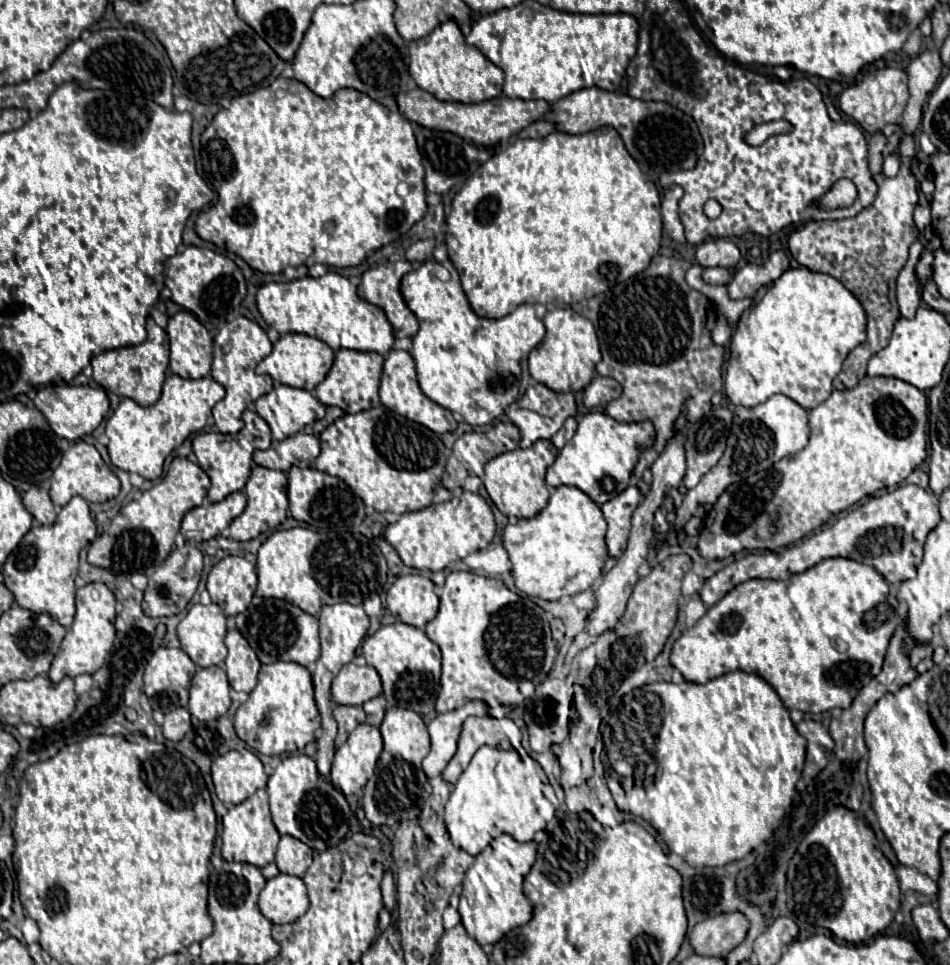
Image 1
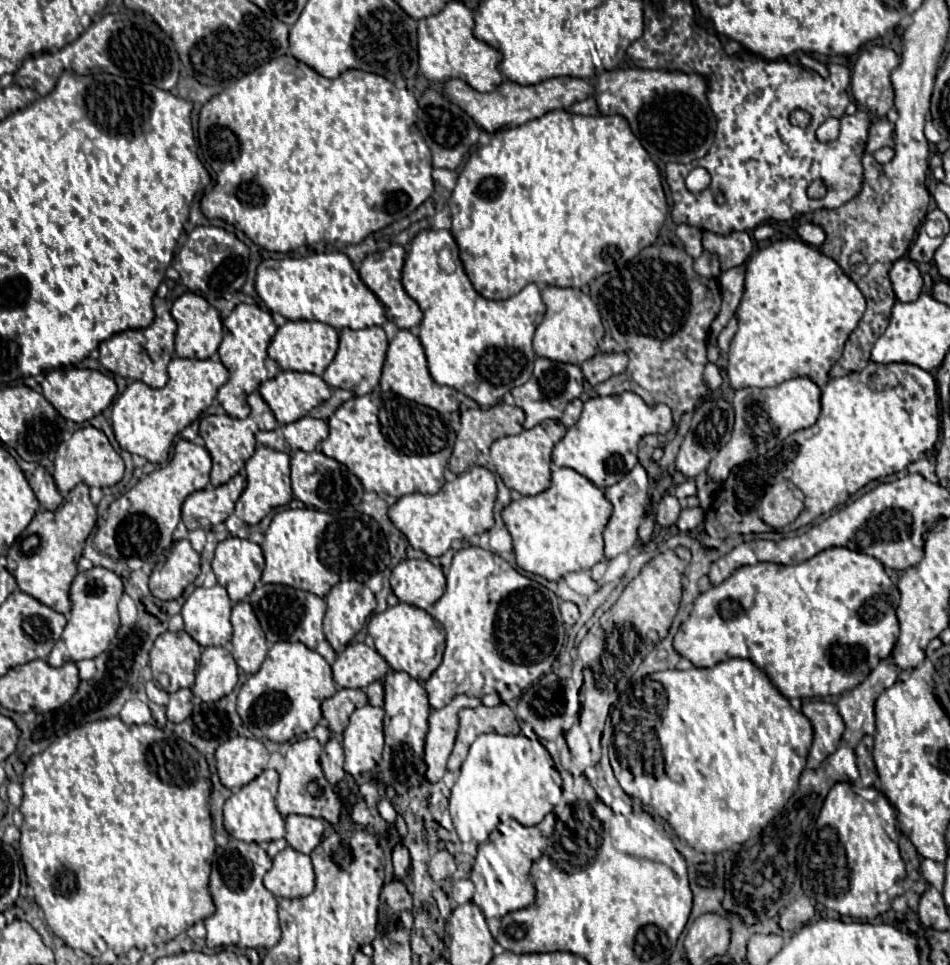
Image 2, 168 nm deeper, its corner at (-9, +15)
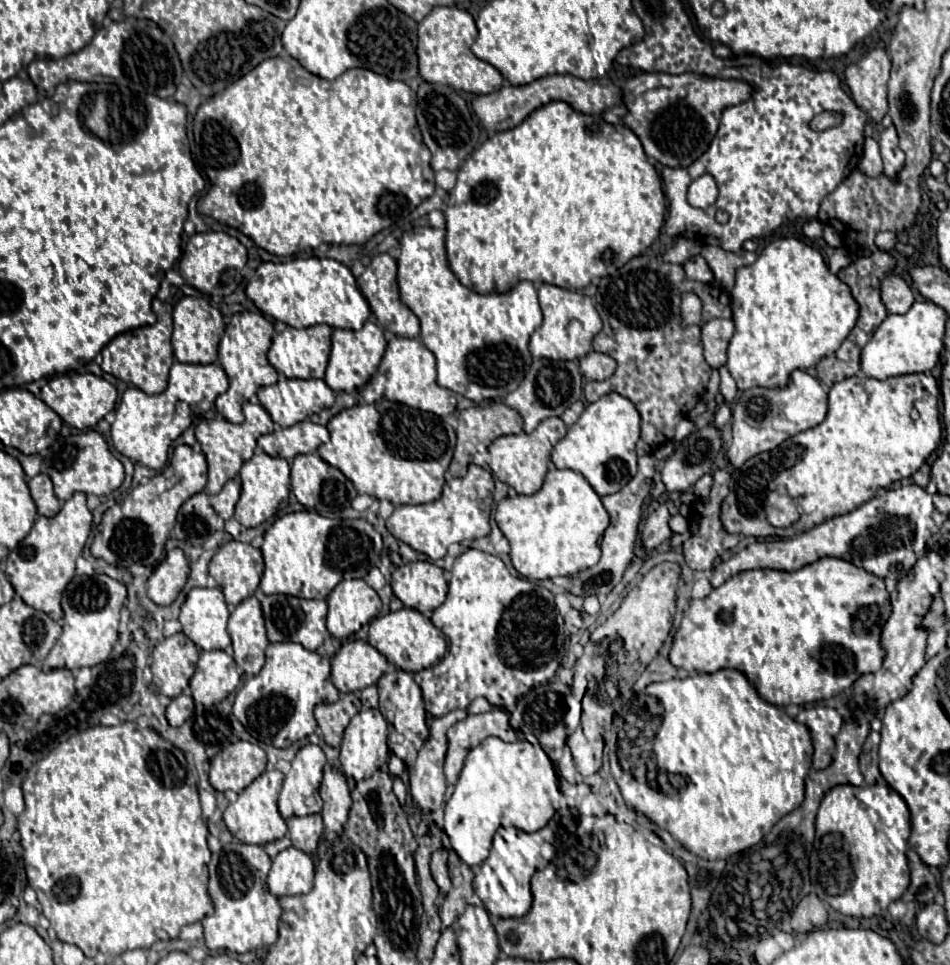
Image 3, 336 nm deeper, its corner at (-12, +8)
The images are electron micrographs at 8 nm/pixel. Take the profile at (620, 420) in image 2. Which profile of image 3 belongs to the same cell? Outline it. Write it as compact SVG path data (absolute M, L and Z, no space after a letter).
M609 393L595 403L589 403L567 435L553 447L551 461L557 469L573 469L581 473L597 495L617 493L637 473L635 445L641 435L641 415L629 399Z

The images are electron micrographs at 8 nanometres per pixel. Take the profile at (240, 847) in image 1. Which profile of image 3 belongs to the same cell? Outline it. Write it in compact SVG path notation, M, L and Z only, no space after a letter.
M265 771L249 787L245 787L239 793L237 801L231 803L223 811L223 821L233 837L237 837L241 843L249 843L249 845L265 845L265 843L271 843L271 841L285 837L287 825L277 811L277 797L281 791L281 783L283 783L283 773Z

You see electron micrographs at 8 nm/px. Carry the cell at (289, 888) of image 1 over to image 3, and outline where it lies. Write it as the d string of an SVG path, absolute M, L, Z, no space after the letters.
M289 847L271 865L267 887L275 897L305 895L313 889L313 861L303 851Z

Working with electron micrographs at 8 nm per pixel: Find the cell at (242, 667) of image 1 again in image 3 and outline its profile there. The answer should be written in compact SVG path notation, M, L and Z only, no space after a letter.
M255 597L241 601L233 609L227 631L233 639L235 663L245 675L257 675L265 665L265 649L269 641L265 635L261 605Z

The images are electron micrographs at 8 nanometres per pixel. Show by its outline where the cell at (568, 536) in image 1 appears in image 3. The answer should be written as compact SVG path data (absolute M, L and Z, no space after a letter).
M553 465L535 495L503 499L497 505L495 519L511 545L513 567L527 579L553 579L593 567L601 557L599 539L609 527L609 513L587 479L581 473Z

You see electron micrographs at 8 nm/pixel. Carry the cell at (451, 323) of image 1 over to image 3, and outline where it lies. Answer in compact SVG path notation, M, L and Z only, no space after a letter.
M415 227L401 237L401 257L399 263L399 289L403 303L421 321L421 339L425 347L437 359L437 383L451 389L475 403L483 401L503 401L511 391L519 387L519 381L527 375L531 367L529 339L533 331L541 325L541 309L537 299L537 289L529 281L521 281L509 293L479 295L457 281L447 263L445 231L433 227Z

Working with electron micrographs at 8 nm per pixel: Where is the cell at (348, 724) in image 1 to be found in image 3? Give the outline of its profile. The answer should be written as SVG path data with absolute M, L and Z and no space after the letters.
M345 693L335 703L329 703L329 705L321 703L315 707L315 717L323 731L323 739L327 745L331 747L341 745L345 727L349 725L351 717L359 713L359 709L361 709L361 701L355 693Z

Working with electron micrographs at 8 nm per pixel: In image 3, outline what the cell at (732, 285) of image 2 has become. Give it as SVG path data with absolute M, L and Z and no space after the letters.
M711 319L699 323L705 361L711 367L721 367L727 361L727 345L733 335L733 319Z

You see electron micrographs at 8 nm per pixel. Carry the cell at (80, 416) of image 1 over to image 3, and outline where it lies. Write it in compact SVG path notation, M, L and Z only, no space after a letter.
M65 373L47 381L47 385L41 389L41 399L53 411L57 411L57 415L71 427L89 429L95 427L109 411L115 409L117 389L111 383L107 383L103 377L91 373Z

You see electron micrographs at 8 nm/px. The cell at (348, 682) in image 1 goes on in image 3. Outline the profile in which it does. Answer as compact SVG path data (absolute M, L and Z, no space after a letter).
M347 641L331 661L331 681L341 693L371 687L389 669L389 661L367 641Z

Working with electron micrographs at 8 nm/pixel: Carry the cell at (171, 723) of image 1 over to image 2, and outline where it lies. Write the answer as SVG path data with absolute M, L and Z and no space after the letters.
M188 688L170 694L170 702L166 704L166 716L170 722L186 720L190 712L192 712L192 692Z

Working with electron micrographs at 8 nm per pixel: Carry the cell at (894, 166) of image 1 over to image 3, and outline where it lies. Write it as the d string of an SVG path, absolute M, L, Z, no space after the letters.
M865 139L865 149L863 149L863 159L859 163L859 169L865 171L869 177L877 177L883 173L883 161L879 153L879 145L875 139Z

